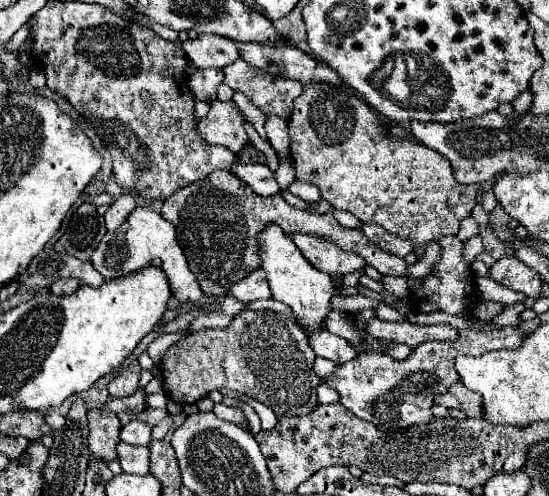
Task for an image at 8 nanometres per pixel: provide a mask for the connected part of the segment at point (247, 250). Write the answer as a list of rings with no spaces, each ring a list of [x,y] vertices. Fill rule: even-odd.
[[[218,169],[216,173],[210,173],[210,177],[172,193],[164,201],[162,217],[176,227],[176,237],[186,253],[190,271],[196,275],[202,291],[212,297],[228,295],[234,283],[238,283],[242,277],[246,277],[248,273],[260,267],[258,233],[270,223],[278,225],[286,235],[308,233],[328,239],[342,251],[360,255],[368,265],[378,269],[382,275],[402,277],[406,275],[406,267],[408,267],[402,257],[384,253],[374,245],[370,245],[368,237],[358,229],[342,227],[332,213],[318,215],[318,213],[294,209],[282,199],[280,193],[272,197],[260,197],[248,185],[244,185],[236,175],[224,169]],[[218,243],[220,249],[214,249]]]

